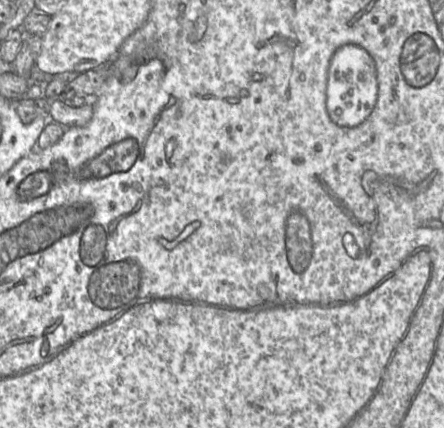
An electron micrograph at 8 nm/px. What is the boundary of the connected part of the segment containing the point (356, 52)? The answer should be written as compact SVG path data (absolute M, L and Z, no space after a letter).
M345 45L332 56L327 74L326 109L338 126L358 126L364 123L377 102L378 82L374 59L356 45Z

